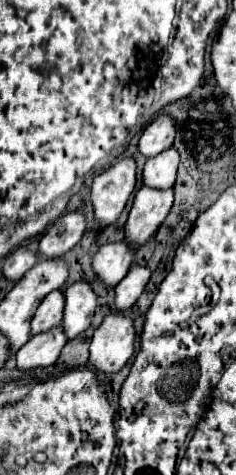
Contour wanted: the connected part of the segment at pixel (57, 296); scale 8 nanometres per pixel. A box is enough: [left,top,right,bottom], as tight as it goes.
[30,290,64,334]

